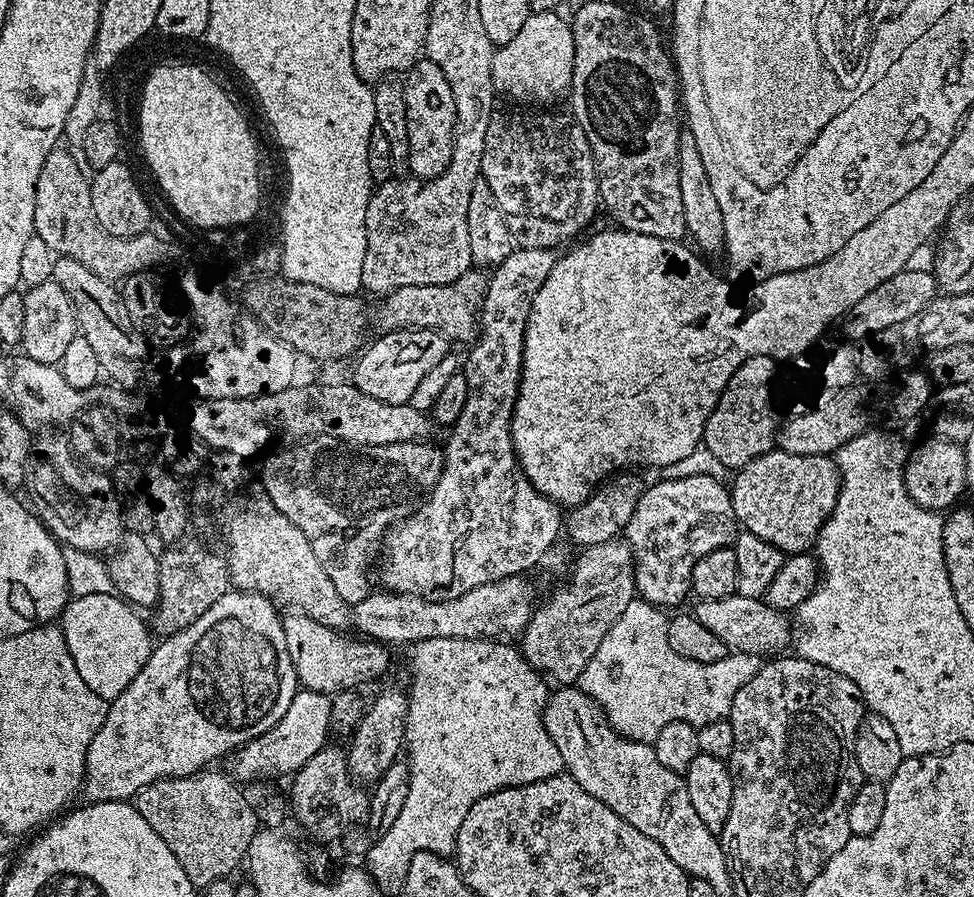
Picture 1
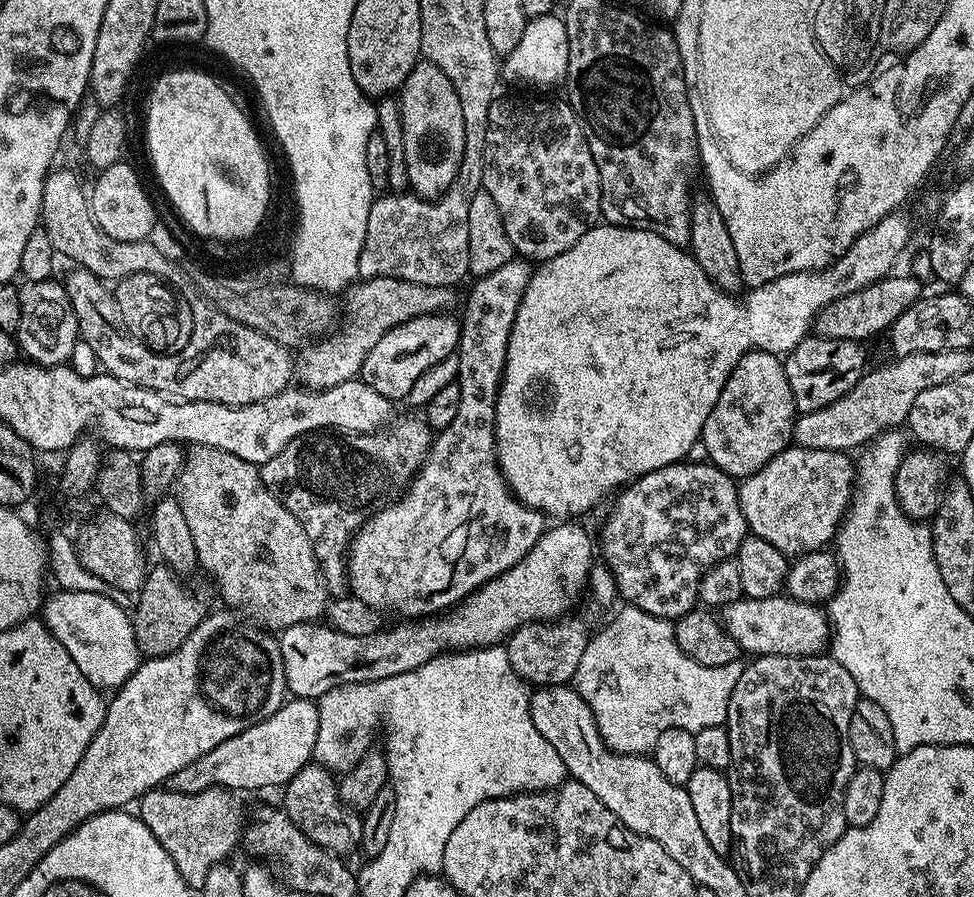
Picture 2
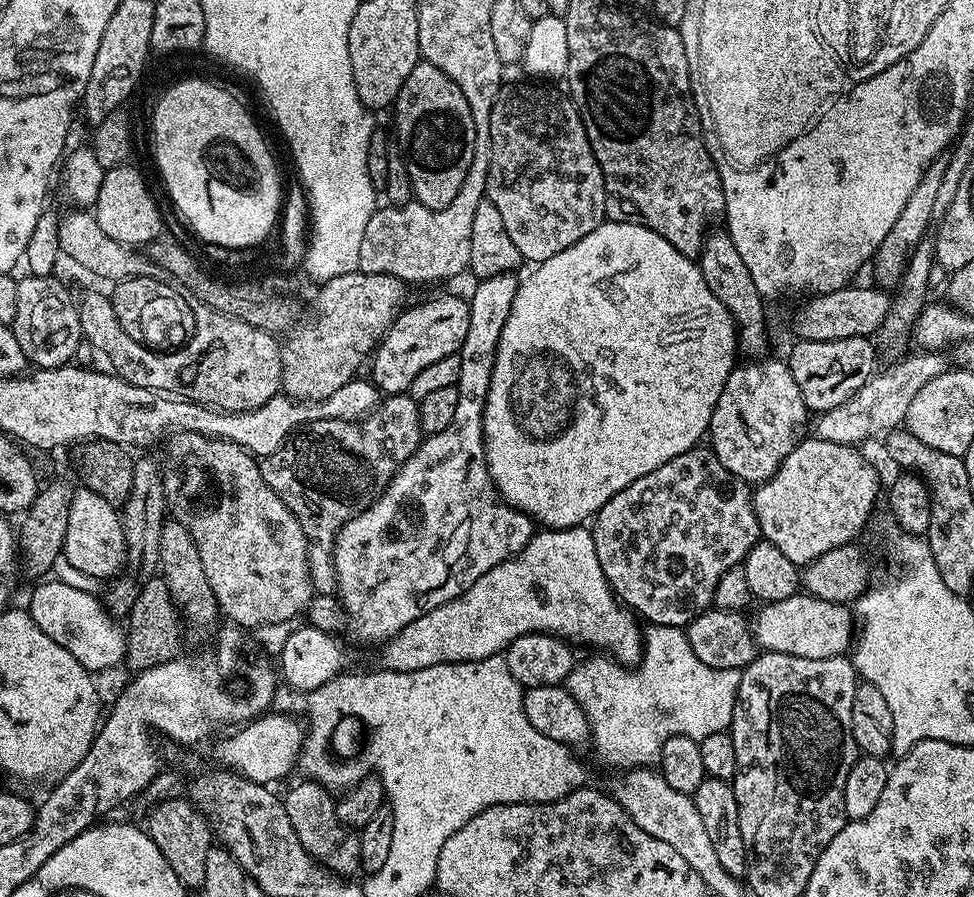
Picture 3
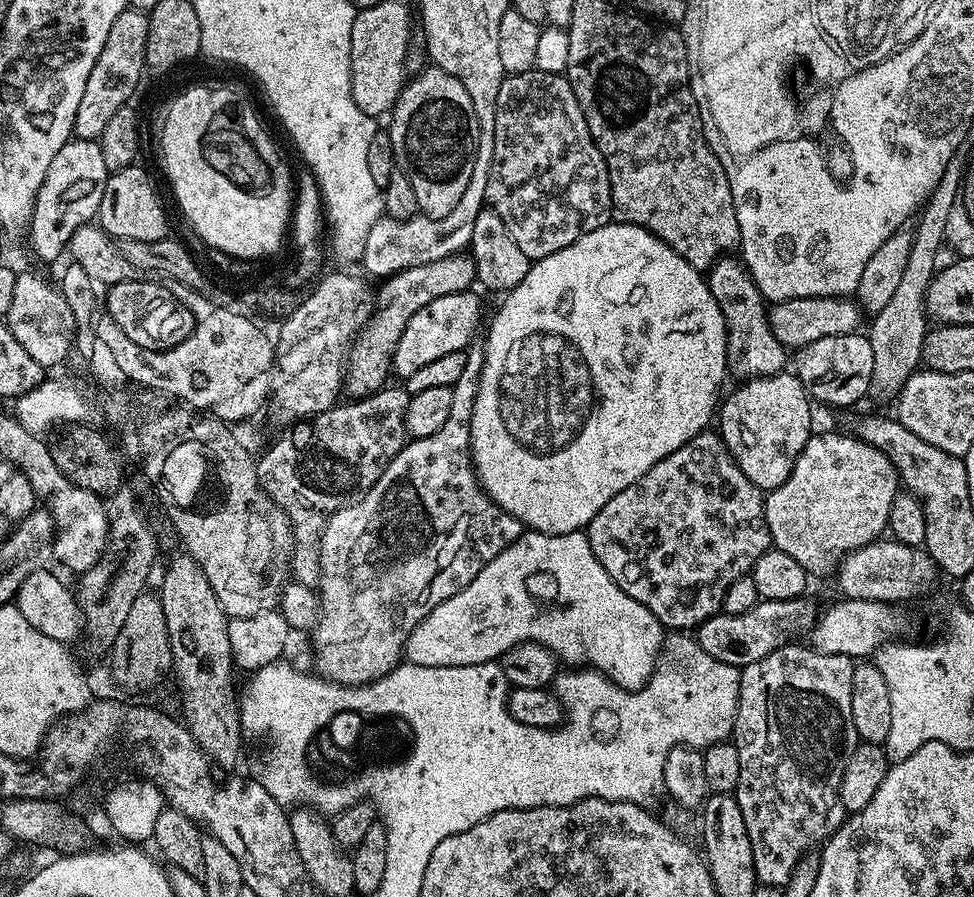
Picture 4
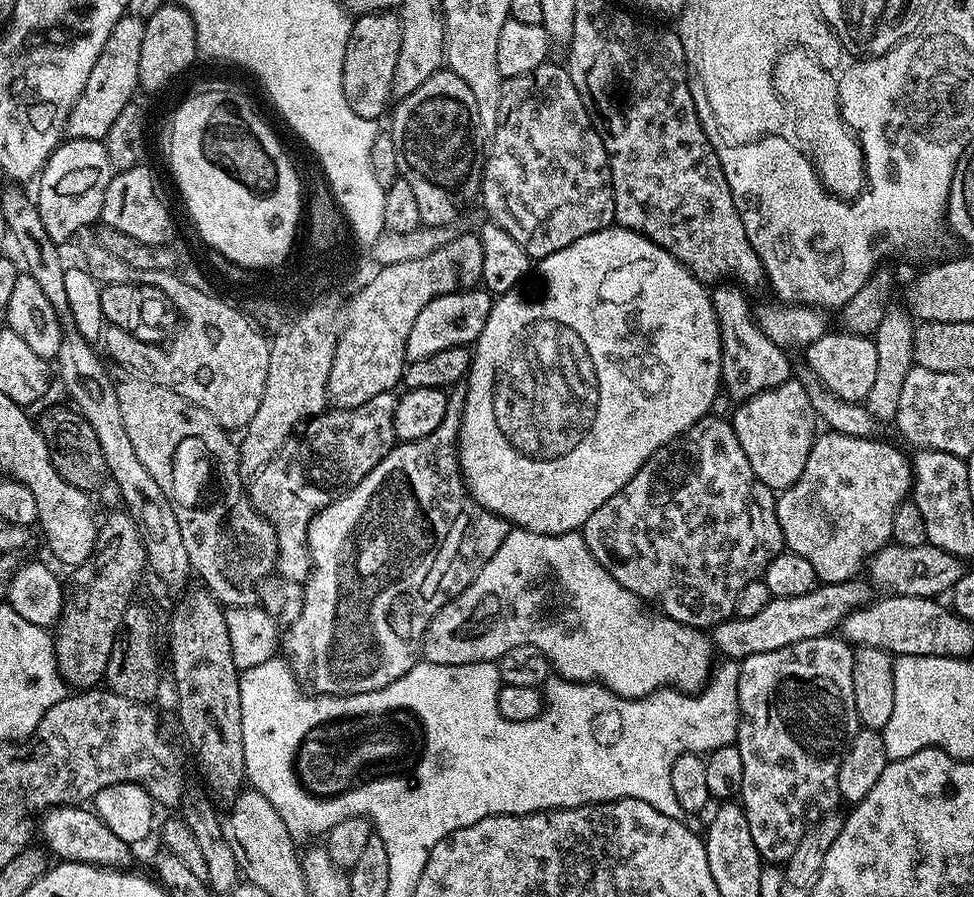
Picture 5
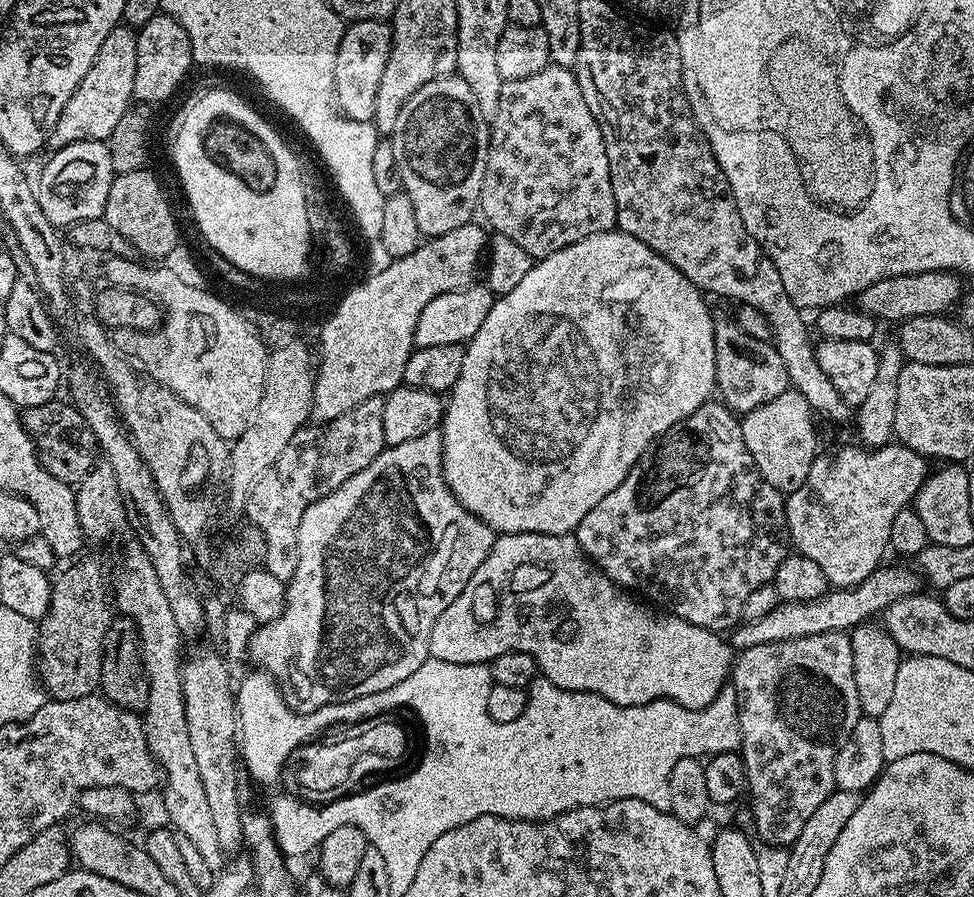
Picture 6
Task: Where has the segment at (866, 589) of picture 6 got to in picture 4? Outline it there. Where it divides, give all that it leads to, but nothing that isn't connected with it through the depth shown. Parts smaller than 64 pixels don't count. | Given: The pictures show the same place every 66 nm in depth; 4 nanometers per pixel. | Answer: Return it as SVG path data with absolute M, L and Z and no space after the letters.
M803 596L798 599L765 600L754 605L742 614L721 612L700 624L696 630L696 641L704 653L710 654L716 661L726 662L743 668L766 658L776 648L785 643L788 634L804 630L809 631L818 619L818 607Z

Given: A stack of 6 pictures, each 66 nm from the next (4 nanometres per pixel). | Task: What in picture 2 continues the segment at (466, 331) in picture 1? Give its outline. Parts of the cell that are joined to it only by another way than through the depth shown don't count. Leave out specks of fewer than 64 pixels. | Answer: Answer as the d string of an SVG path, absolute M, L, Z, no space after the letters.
M389 276L361 279L343 293L343 316L338 331L327 338L308 342L299 349L300 357L297 355L294 360L295 379L303 387L313 390L357 379L362 370L362 362L366 362L366 354L370 354L370 350L378 346L387 332L394 330L394 326L410 322L419 316L452 310L456 304L456 296L452 292L455 291L451 287L425 286Z

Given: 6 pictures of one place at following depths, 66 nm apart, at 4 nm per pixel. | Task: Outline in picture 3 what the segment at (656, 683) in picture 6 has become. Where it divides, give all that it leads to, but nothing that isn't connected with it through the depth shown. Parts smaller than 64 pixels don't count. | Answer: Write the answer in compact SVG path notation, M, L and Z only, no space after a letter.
M577 526L575 528L537 531L533 535L532 541L517 556L511 556L510 559L503 560L501 564L494 566L494 570L482 574L478 578L478 582L474 582L474 586L470 586L458 598L454 598L450 602L422 614L422 618L414 618L414 622L410 622L410 626L406 626L398 634L394 634L389 640L384 641L379 649L379 652L381 651L379 667L390 672L413 672L414 670L426 670L430 666L438 666L439 664L459 664L463 666L471 660L485 660L491 656L501 655L504 649L510 646L510 642L514 642L514 638L522 638L522 634L530 634L531 632L549 632L551 636L559 636L576 646L589 644L592 650L599 650L601 653L611 656L613 660L619 660L625 666L639 664L640 658L644 654L641 621L638 619L637 613L621 603L612 587L609 586L606 574L602 574L602 562L598 562L598 550L594 550L594 538L587 527Z

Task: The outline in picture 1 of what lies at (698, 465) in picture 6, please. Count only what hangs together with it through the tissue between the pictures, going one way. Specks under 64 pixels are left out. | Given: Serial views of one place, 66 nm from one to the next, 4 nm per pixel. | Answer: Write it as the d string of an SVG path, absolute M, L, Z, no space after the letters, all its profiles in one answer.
M694 476L658 480L657 484L649 483L645 487L622 536L628 549L632 551L636 596L648 600L661 610L669 610L668 608L682 603L684 599L689 599L694 566L698 566L698 562L706 558L706 554L729 547L736 539L738 525L732 505L732 494L723 479Z

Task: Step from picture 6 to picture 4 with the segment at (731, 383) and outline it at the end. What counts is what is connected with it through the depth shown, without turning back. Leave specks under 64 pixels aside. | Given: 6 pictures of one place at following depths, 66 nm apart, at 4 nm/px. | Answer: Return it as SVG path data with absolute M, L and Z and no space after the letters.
M732 254L721 256L712 263L711 268L707 269L706 279L710 294L714 294L722 310L722 318L726 322L729 373L733 377L736 375L737 381L743 382L785 371L790 364L789 349L785 348L782 342L778 342L778 338L774 338L774 330L770 330L765 298L752 281L748 265L743 259Z

